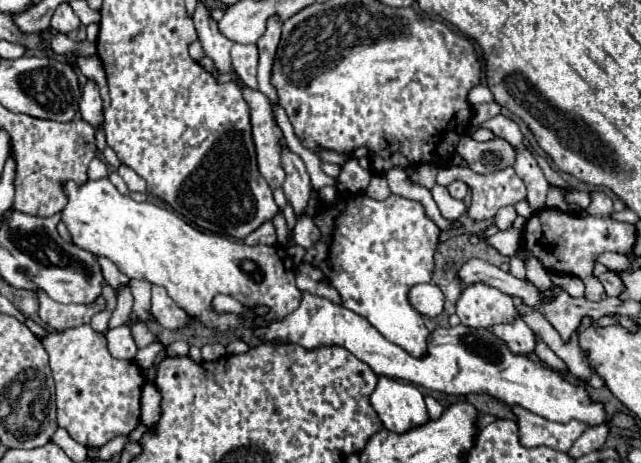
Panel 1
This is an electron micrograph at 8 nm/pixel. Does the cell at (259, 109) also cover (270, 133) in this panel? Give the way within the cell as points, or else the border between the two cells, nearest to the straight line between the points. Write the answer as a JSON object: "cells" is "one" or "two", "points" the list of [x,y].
{"cells":"one","points":[[269,125]]}

